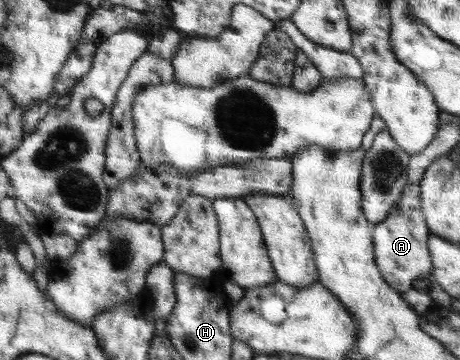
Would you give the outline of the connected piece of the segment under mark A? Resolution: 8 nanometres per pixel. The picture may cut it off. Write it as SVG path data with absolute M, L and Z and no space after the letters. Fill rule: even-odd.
M407 183L401 198L393 204L385 220L374 224L375 264L383 272L383 278L399 293L413 289L415 280L425 279L434 268L427 241L431 231L422 213L422 197L419 184Z

